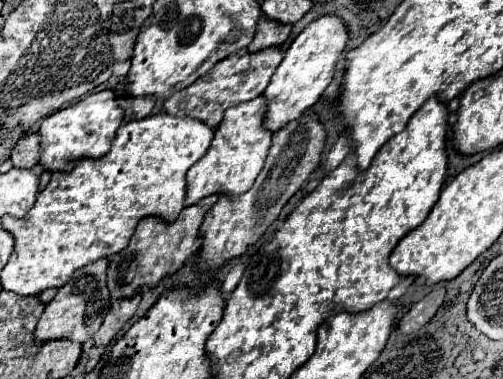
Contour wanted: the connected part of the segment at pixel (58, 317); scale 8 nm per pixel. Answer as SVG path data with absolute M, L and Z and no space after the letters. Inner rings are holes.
M102 258L98 262L92 262L84 268L80 268L68 284L64 284L52 302L46 304L40 320L38 320L38 326L34 330L34 340L36 344L44 344L44 342L50 342L50 340L60 340L60 338L68 338L68 340L74 340L78 344L84 344L86 340L90 340L106 312L108 312L108 288L106 288L106 270L108 270L108 260Z

